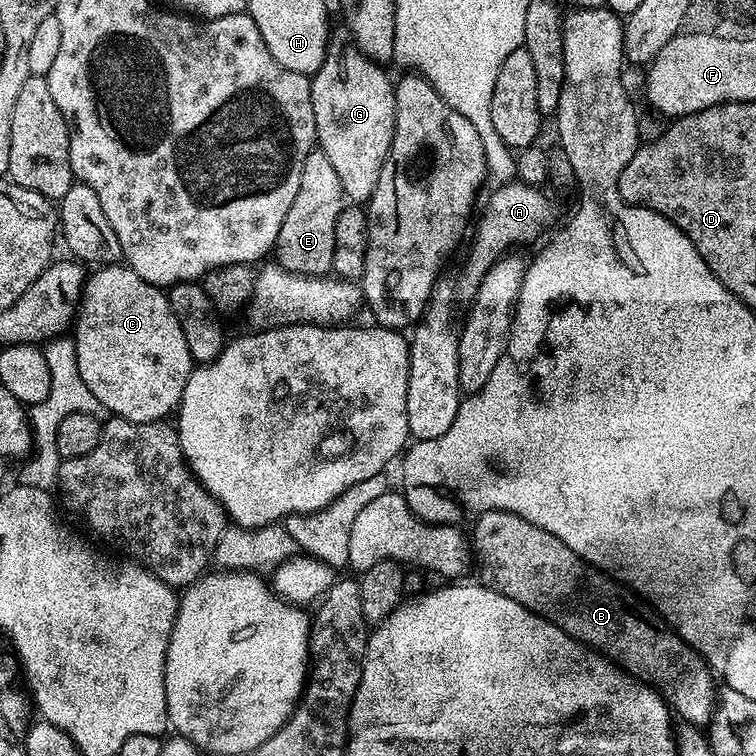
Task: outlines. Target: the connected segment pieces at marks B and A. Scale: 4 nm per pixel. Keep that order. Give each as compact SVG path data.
M495 508L476 517L471 528L474 564L476 568L480 567L478 580L485 588L498 594L506 594L506 598L514 598L514 602L526 606L526 610L554 622L554 626L566 630L566 634L574 637L580 644L593 648L619 668L648 684L663 696L683 723L697 726L710 724L718 691L714 673L709 668L708 661L699 656L651 604L623 584L605 576L599 568L594 568L578 558L578 554L574 554L574 550L570 550L566 542L554 538L554 534L546 534L546 530L526 522L526 518L518 518L518 514Z
M513 182L502 184L488 200L484 213L479 216L471 233L472 245L468 248L468 257L464 260L464 269L458 279L458 296L461 301L471 301L488 268L494 266L501 256L511 253L515 244L524 244L544 232L544 227L552 220L552 200L543 191L543 187L534 184Z

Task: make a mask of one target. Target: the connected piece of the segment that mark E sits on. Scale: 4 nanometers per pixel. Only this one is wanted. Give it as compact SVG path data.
M313 150L306 158L306 166L302 166L298 195L294 197L286 219L282 221L282 230L278 230L275 263L303 276L329 275L334 262L334 228L345 203L342 182L338 182L338 173L334 171L333 164L326 158L326 154Z

